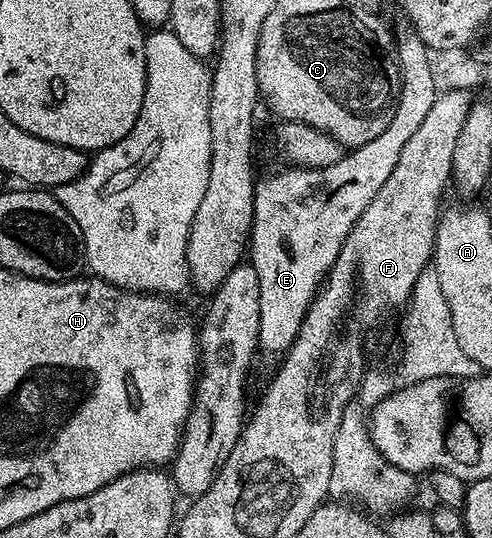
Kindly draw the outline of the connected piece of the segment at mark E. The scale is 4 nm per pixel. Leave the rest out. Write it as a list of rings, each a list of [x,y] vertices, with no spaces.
[[[400,18],[392,24],[392,35],[398,49],[398,69],[400,70],[400,102],[396,114],[392,114],[392,122],[384,130],[384,134],[372,138],[372,142],[364,142],[360,147],[347,151],[340,162],[323,168],[287,167],[287,172],[274,172],[257,181],[254,186],[254,225],[248,237],[248,263],[256,270],[256,278],[260,278],[260,334],[259,349],[266,352],[285,354],[294,345],[300,326],[308,314],[310,304],[318,289],[322,287],[330,267],[336,262],[344,242],[350,237],[352,226],[368,210],[368,202],[376,198],[376,190],[388,182],[392,170],[396,170],[396,162],[400,162],[400,153],[408,143],[408,138],[416,134],[417,128],[424,122],[428,110],[432,110],[432,102],[440,93],[432,82],[430,63],[426,43],[414,29],[410,19]]]

